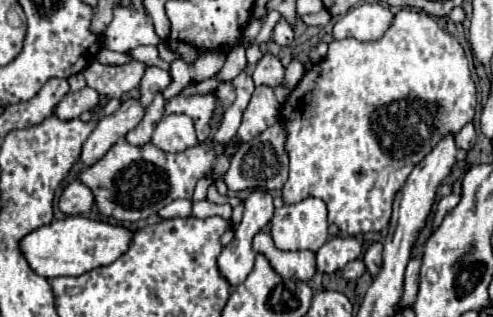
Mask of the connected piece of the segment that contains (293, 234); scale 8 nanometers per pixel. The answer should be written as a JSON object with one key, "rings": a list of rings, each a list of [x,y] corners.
{"rings":[[[305,198],[275,210],[271,236],[279,250],[319,250],[327,242],[327,206],[319,198]]]}

